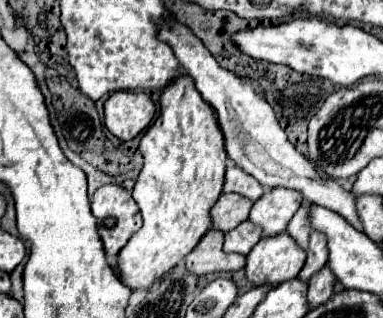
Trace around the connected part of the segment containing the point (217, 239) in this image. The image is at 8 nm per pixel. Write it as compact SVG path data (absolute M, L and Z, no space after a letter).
M210 229L204 239L186 255L186 269L194 275L208 275L220 271L240 271L246 263L244 255L232 255L222 251L224 235Z

